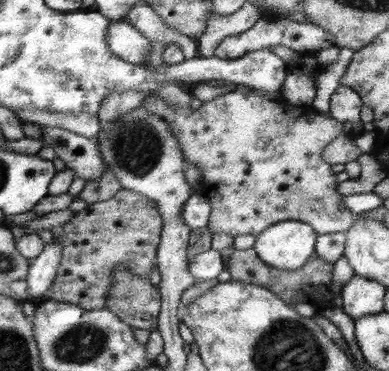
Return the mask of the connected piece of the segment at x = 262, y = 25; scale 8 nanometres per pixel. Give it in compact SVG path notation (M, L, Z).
M260 17L252 28L244 32L227 36L212 54L222 60L236 60L242 58L248 52L262 50L270 46L286 46L296 52L317 52L335 46L336 39L334 34L312 21L298 22L290 19L275 19L274 17Z

